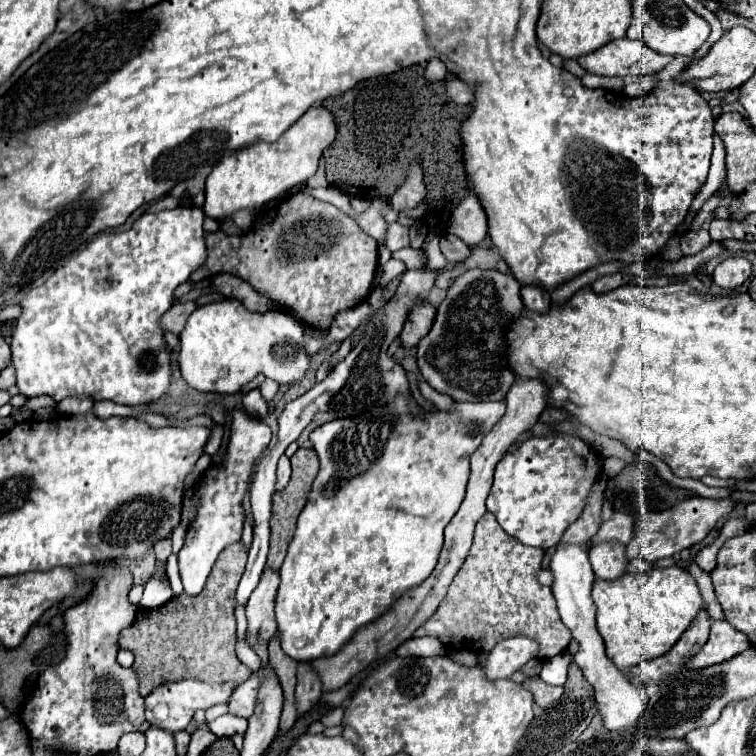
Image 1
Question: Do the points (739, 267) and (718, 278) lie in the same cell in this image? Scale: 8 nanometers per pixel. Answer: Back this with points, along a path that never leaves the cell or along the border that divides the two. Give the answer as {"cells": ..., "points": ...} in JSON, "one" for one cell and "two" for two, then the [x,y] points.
{"cells":"one","points":[[734,266]]}

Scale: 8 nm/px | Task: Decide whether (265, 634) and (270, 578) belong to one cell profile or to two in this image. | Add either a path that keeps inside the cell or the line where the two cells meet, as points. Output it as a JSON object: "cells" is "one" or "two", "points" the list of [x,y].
{"cells":"one","points":[[267,606]]}

